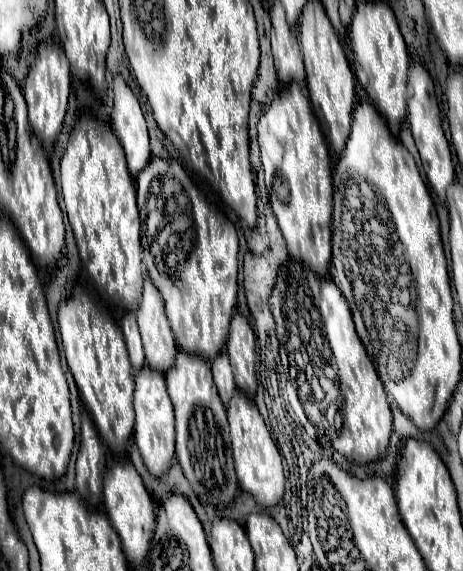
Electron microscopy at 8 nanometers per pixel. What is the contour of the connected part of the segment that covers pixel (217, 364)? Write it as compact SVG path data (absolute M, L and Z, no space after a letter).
M225 352L217 354L217 356L213 358L211 368L213 368L215 384L217 384L217 388L219 388L219 396L221 396L221 400L223 400L225 406L227 406L227 402L231 400L231 394L233 394L233 390L235 390L235 380L233 380L229 356L227 356Z

